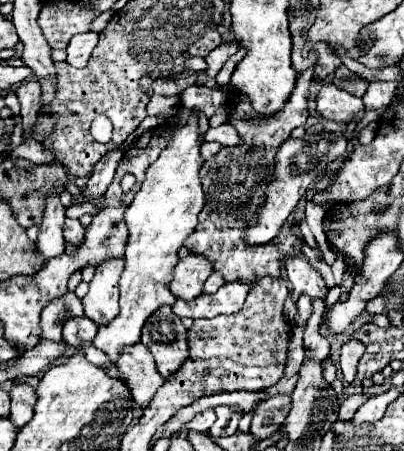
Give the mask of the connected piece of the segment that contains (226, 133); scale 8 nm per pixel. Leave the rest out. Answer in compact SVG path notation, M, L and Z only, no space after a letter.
M230 123L220 125L220 127L216 127L216 129L210 127L210 129L206 131L204 139L206 139L206 141L218 141L222 147L234 147L234 145L244 143L242 137L238 135L238 131L236 131Z

